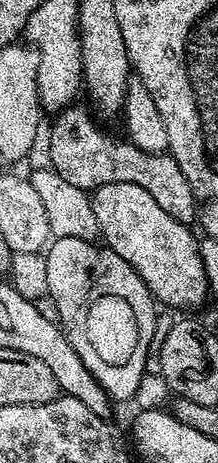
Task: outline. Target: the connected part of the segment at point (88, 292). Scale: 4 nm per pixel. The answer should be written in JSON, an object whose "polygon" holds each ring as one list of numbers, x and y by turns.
{"polygon":[[58,238,47,246,46,256,47,294,57,304,58,324,64,330,70,347,82,359,86,371,106,391,113,402,131,402,138,391,146,367,147,349,154,334,154,323,158,312,158,302,152,292,142,283,134,267,113,249,101,247,91,241,74,238]]}

